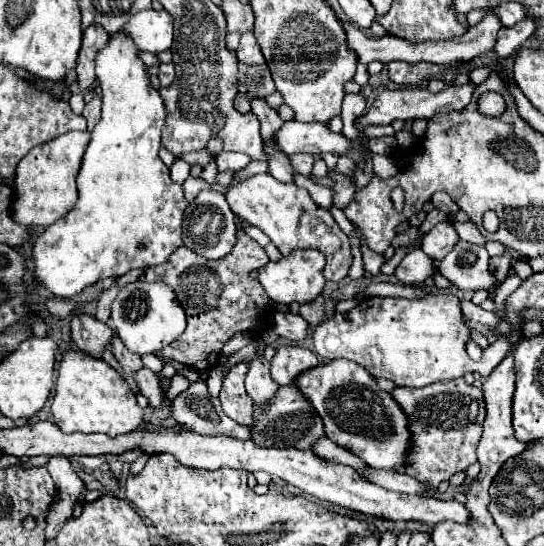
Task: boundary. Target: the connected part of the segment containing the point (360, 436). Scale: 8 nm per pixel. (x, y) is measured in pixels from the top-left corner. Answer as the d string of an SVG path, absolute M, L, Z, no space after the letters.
M335 359L319 363L297 377L299 391L309 399L325 425L325 433L337 445L349 449L369 467L397 469L405 465L405 453L409 449L411 433L407 429L407 417L393 397L379 389L375 379L357 363L347 359Z

